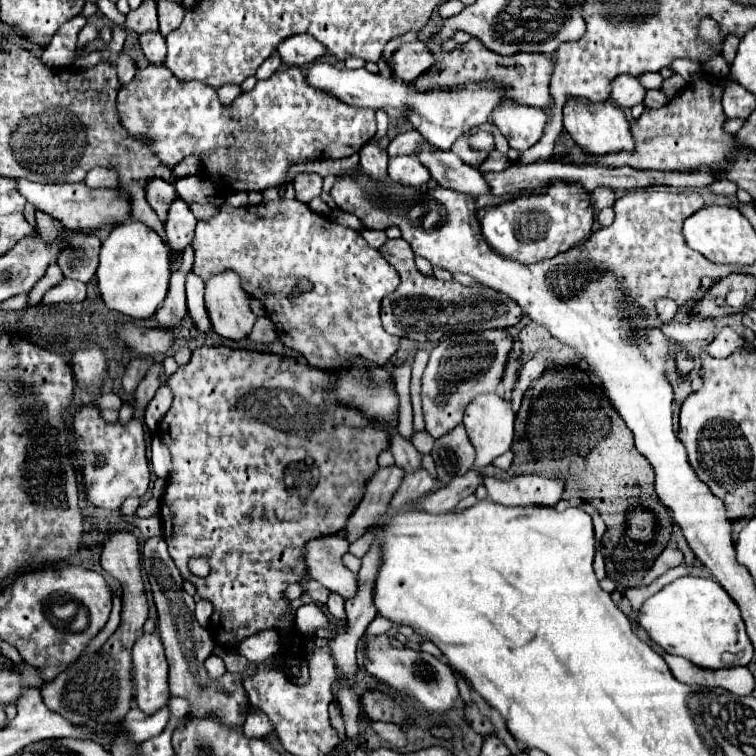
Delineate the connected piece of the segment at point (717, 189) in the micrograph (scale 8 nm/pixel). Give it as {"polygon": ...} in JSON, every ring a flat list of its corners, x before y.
{"polygon":[[717,181,708,186,708,189,716,195,734,196,736,195,738,187,730,181]]}

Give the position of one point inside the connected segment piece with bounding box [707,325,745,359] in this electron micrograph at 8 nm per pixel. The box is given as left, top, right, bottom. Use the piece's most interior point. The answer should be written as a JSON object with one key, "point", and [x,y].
{"point":[726,341]}

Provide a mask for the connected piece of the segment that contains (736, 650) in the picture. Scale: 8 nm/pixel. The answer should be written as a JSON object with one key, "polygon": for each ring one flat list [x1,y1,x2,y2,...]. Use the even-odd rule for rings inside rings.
{"polygon":[[685,575,665,585,661,591,643,601,637,613,637,623,645,629,649,639,669,655,685,657,701,669,739,667,747,665,753,659,753,645,747,637,737,603,711,577],[725,651,735,655,733,663,725,663,721,659]]}

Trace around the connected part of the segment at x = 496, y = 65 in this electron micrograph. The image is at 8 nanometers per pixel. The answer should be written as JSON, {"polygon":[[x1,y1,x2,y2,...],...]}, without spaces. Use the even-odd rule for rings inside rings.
{"polygon":[[471,37,463,45,455,45,453,41,437,43,435,39,425,39,425,45,429,47,431,55,435,57,435,63,429,71,425,71,417,81,411,85,417,91,431,91,431,89,449,89,457,85,465,85,465,81,505,81,505,101,531,105,531,107,549,107,553,97,549,93,549,83,553,75,553,61,543,53,513,53,513,55,499,55,495,51,489,51,479,39],[443,65,449,65,449,69,443,69],[473,69,473,73,471,73],[451,73,451,77,447,77]]}

